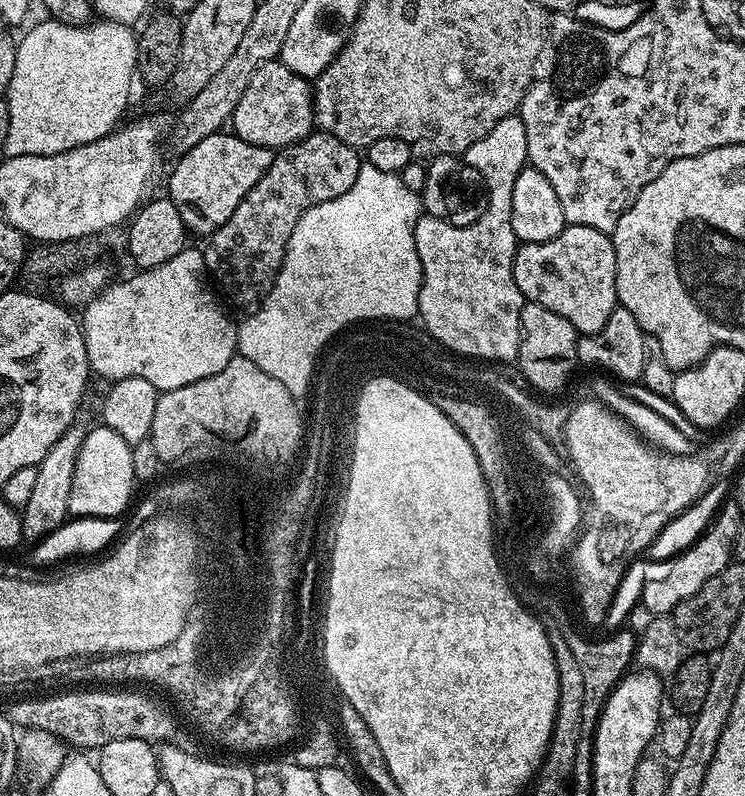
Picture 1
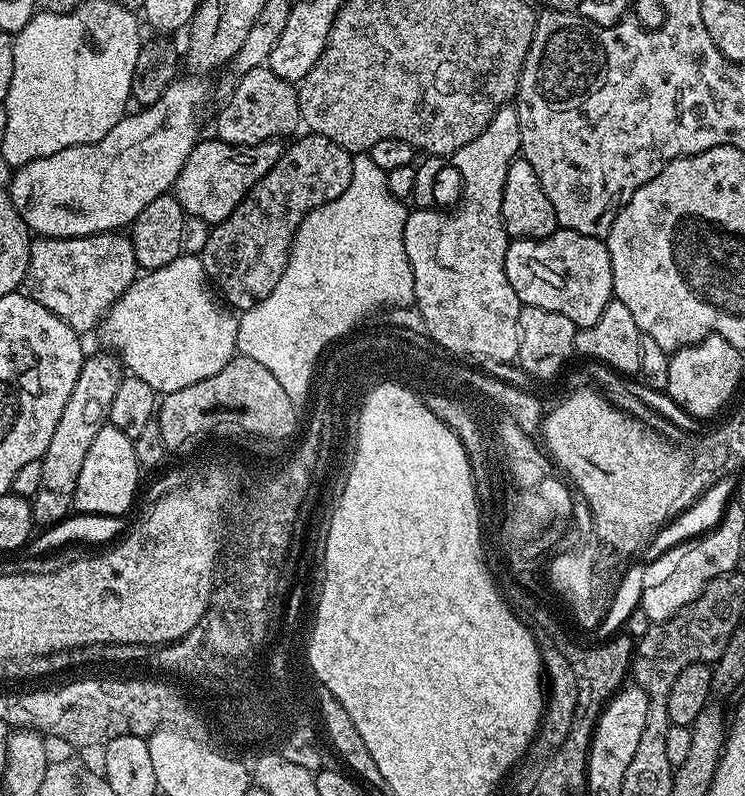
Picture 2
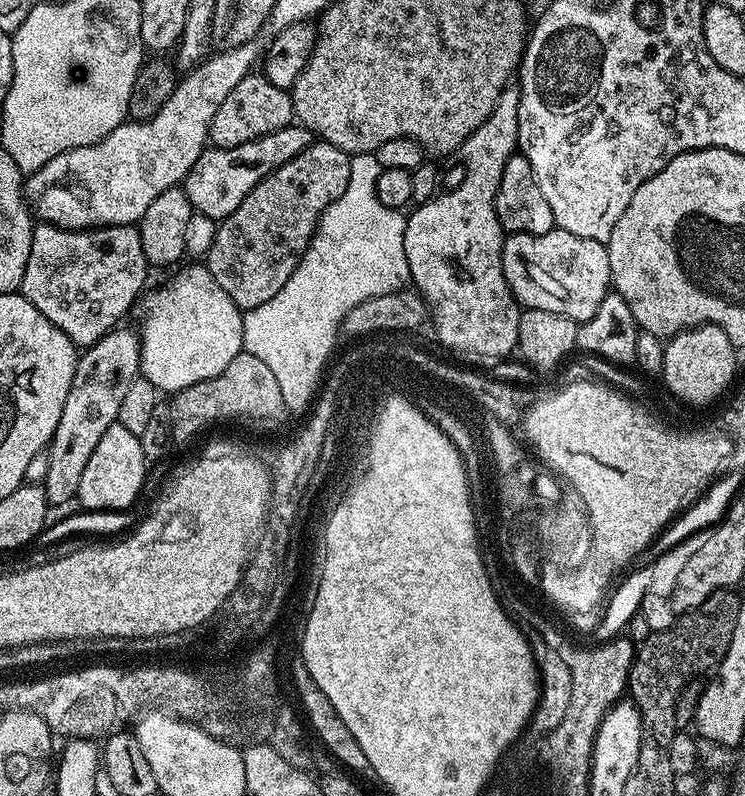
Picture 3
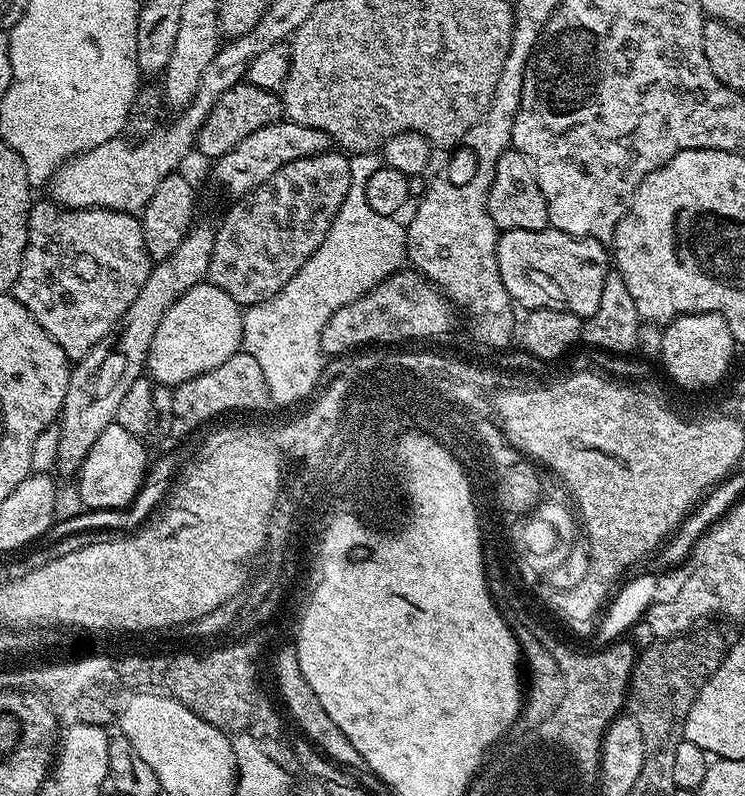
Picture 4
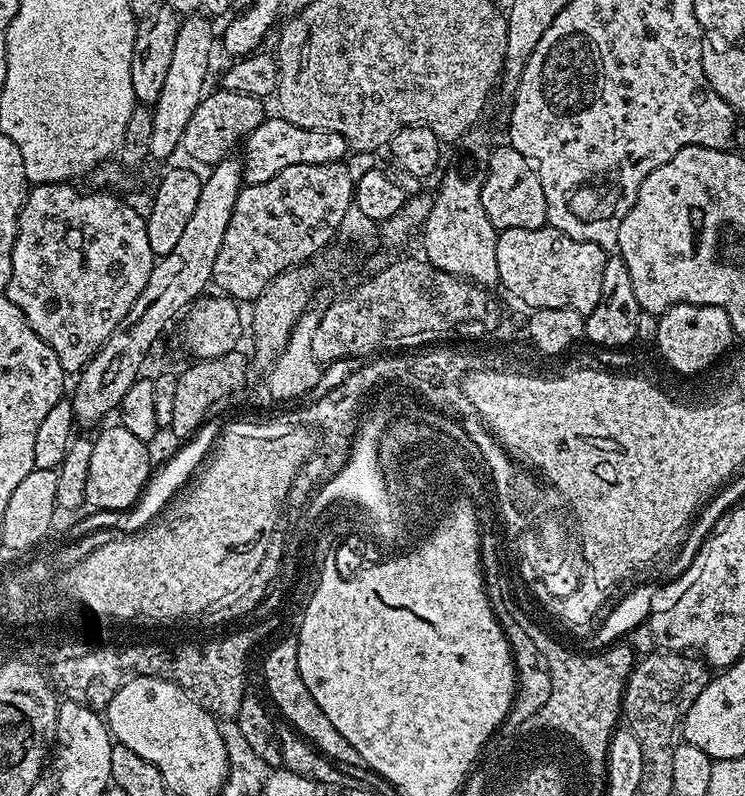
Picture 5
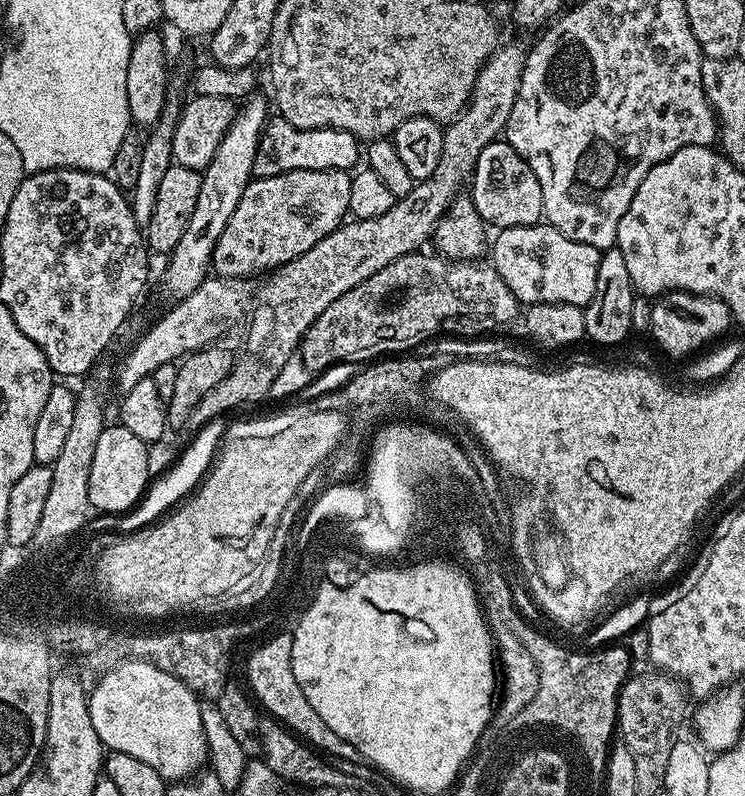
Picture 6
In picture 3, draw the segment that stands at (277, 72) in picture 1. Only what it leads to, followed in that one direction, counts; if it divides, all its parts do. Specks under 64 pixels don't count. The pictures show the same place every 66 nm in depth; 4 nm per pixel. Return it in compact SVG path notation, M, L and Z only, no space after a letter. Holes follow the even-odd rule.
M249 74L226 94L222 106L218 106L218 114L210 122L209 141L218 148L233 148L239 144L250 142L259 136L274 134L274 130L282 130L293 123L292 97L289 89L274 86L263 74Z

